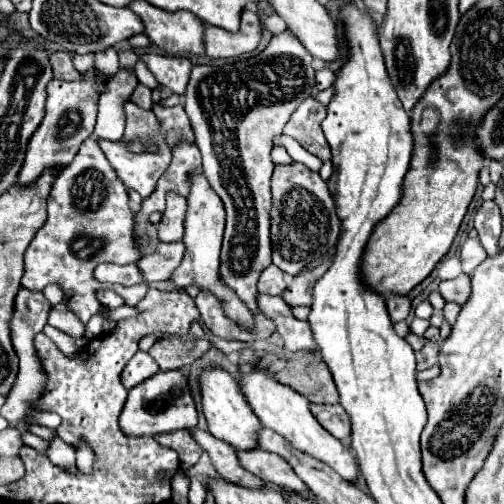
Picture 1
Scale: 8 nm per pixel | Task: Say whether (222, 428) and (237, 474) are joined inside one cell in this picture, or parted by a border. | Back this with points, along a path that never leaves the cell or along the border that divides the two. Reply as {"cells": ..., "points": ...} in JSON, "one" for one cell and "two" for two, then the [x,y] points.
{"cells":"two","points":[[208,431],[214,437],[229,443],[237,450]]}

